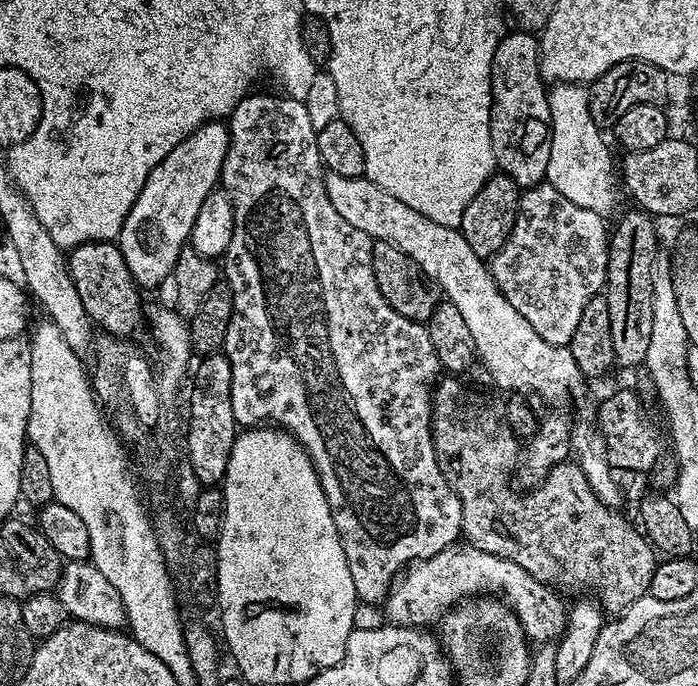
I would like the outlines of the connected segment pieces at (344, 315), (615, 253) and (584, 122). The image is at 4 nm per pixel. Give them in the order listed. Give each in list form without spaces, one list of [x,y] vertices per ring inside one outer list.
[[[287,94],[252,95],[241,98],[232,115],[227,117],[228,153],[220,171],[220,184],[233,208],[232,241],[222,257],[222,276],[232,291],[232,317],[226,330],[222,354],[230,362],[232,371],[234,418],[237,422],[256,422],[259,416],[277,416],[285,420],[280,422],[287,425],[296,439],[303,443],[308,455],[312,457],[314,471],[320,475],[320,491],[326,494],[326,502],[330,502],[334,526],[346,554],[345,564],[350,566],[355,599],[379,605],[387,597],[390,585],[405,571],[407,565],[446,550],[462,536],[462,506],[456,492],[448,485],[444,471],[440,469],[432,441],[434,392],[430,386],[435,385],[441,375],[440,359],[434,350],[434,342],[430,340],[427,323],[402,318],[402,314],[398,314],[398,310],[394,310],[386,298],[382,298],[382,290],[378,290],[378,282],[374,278],[372,237],[358,230],[358,226],[350,226],[350,222],[346,222],[338,210],[334,210],[334,202],[330,202],[324,186],[316,145],[318,128],[315,123],[312,125],[312,116],[307,108],[309,105],[303,100],[293,100]]]
[[[645,211],[628,212],[611,229],[608,249],[606,295],[610,306],[610,335],[614,338],[614,358],[621,368],[639,369],[654,327],[654,287],[651,286],[653,263],[658,257],[653,217]]]
[[[559,84],[553,87],[548,94],[548,105],[552,115],[552,145],[550,146],[550,166],[548,167],[547,183],[570,198],[578,206],[586,206],[586,210],[594,210],[600,213],[600,182],[614,180],[612,172],[612,156],[608,153],[608,144],[604,141],[605,133],[590,118],[590,106],[588,105],[588,92],[576,84]]]

